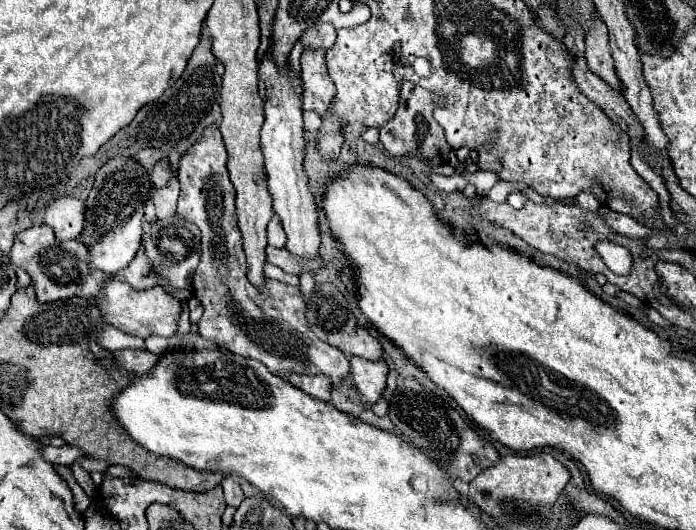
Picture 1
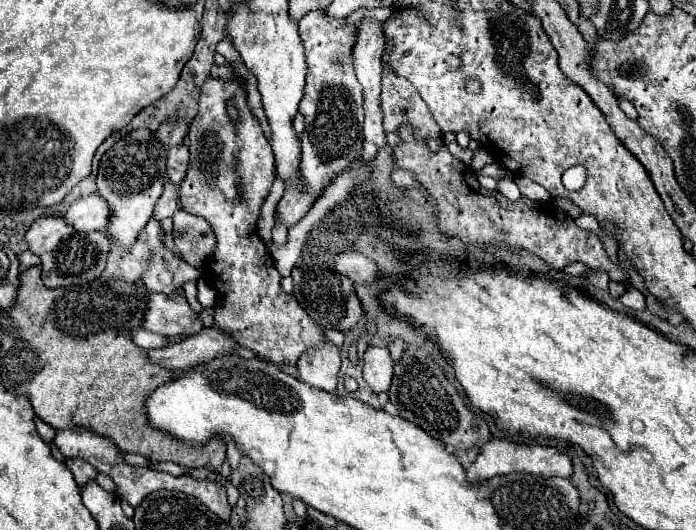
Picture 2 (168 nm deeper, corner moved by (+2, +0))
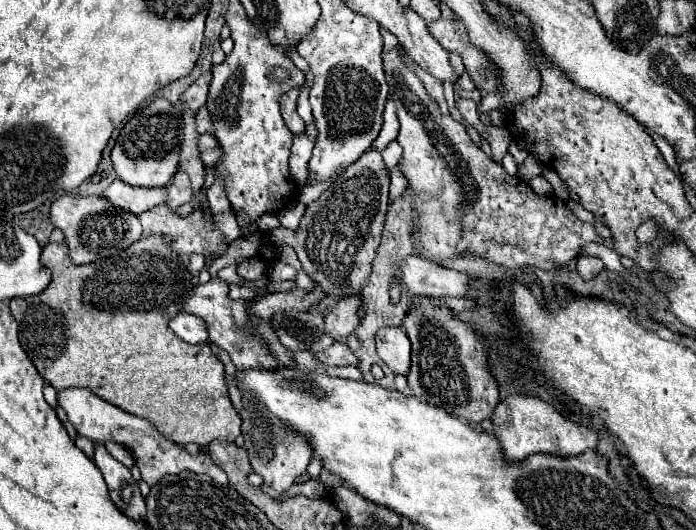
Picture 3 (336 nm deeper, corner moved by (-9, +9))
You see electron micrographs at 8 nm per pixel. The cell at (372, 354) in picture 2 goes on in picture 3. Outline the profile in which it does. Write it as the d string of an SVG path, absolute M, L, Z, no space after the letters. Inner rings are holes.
M401 326L383 328L377 334L377 352L381 360L395 372L407 374L411 364L411 342Z

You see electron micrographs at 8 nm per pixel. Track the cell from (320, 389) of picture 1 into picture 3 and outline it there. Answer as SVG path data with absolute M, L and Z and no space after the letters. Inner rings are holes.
M349 296L349 300L337 300L333 302L331 310L325 316L325 324L327 324L327 332L337 340L337 342L345 342L347 336L351 332L355 332L357 324L359 324L359 316L357 310L361 308L363 296Z

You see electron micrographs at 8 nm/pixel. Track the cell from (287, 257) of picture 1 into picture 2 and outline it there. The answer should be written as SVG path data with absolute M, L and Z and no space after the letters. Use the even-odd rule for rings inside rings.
M346 249L344 253L332 257L332 267L336 273L344 273L354 283L370 283L374 277L378 277L378 267L352 249Z

